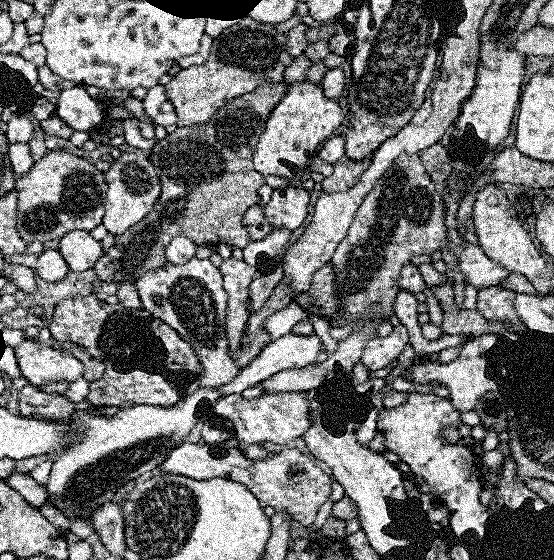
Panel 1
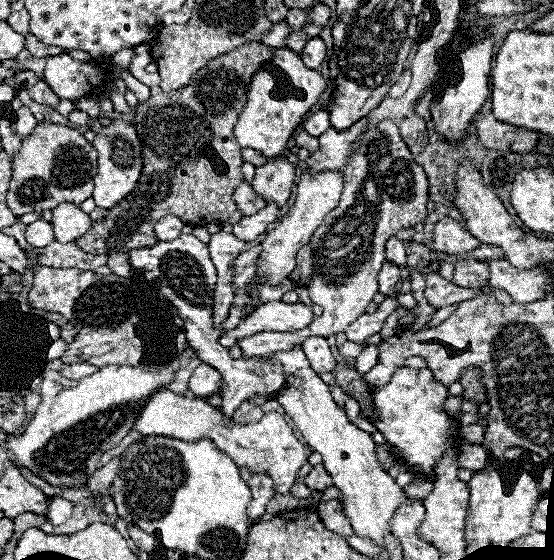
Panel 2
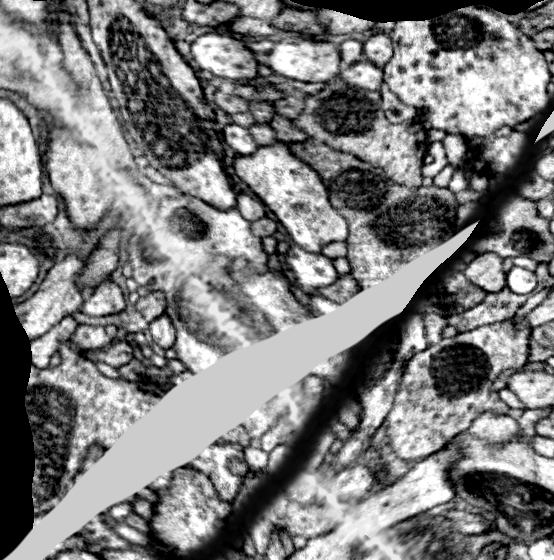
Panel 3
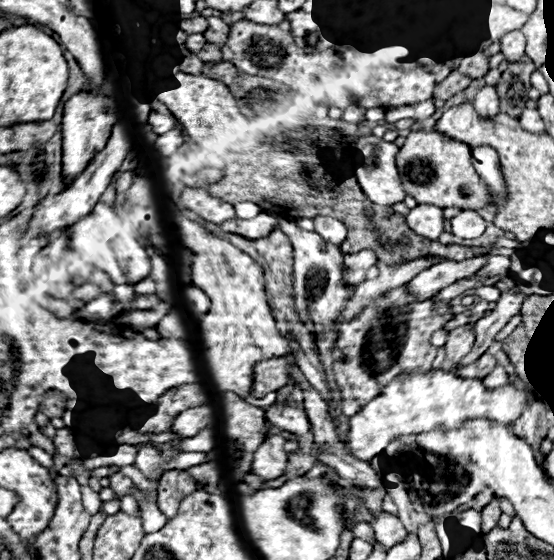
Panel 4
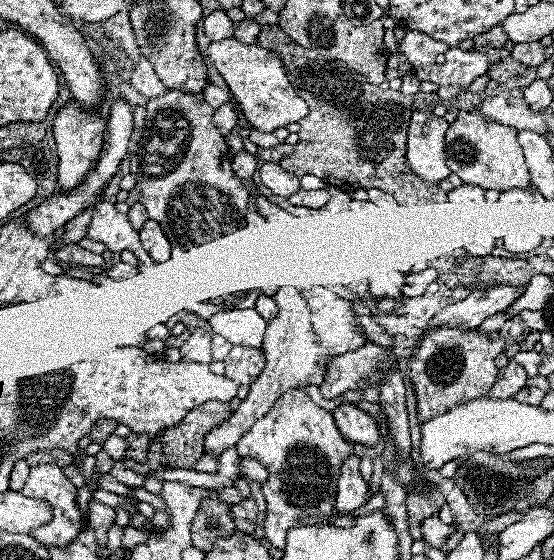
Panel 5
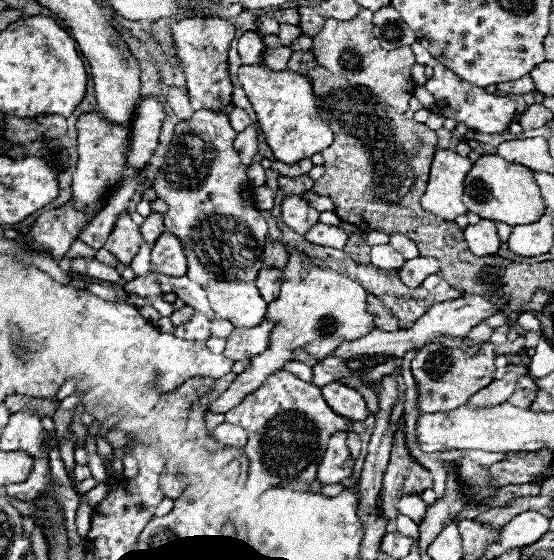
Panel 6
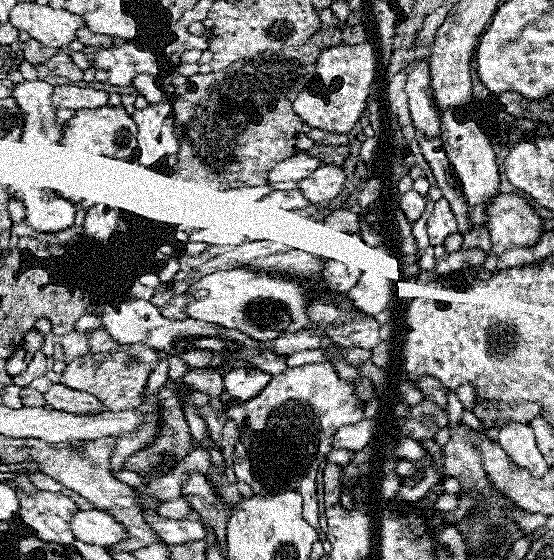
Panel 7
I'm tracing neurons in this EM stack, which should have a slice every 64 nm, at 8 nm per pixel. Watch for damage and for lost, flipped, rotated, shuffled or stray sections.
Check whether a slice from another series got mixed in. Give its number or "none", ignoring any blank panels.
none

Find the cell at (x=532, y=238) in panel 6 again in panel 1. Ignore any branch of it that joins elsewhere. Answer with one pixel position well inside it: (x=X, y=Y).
(x=51, y=267)

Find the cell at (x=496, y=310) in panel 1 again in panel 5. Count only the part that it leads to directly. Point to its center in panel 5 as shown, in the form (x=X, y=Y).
(x=72, y=254)

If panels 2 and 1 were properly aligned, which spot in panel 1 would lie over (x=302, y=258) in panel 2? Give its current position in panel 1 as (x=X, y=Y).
(x=316, y=281)

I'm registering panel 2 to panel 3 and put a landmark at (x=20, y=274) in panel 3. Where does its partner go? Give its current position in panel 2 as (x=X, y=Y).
(x=529, y=204)

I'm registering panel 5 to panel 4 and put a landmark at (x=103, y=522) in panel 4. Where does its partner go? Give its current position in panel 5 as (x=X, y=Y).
(x=133, y=552)

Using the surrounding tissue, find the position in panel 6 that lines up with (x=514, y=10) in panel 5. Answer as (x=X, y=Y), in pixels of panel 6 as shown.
(x=547, y=59)

